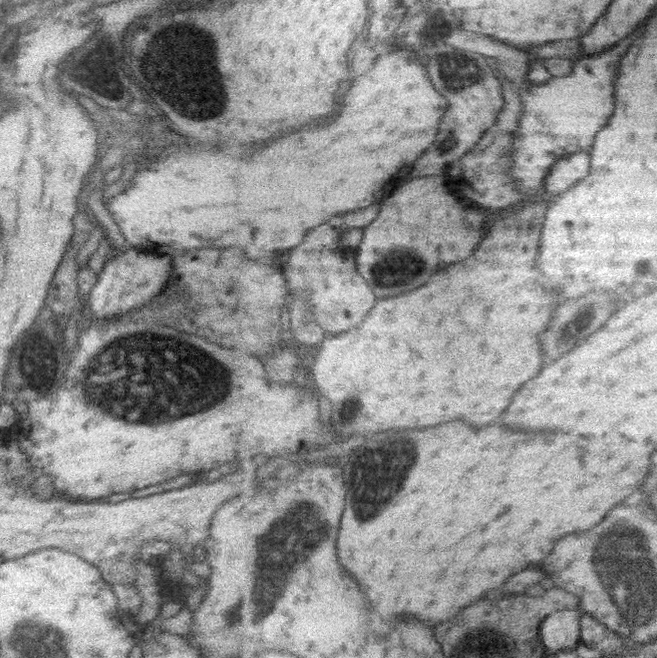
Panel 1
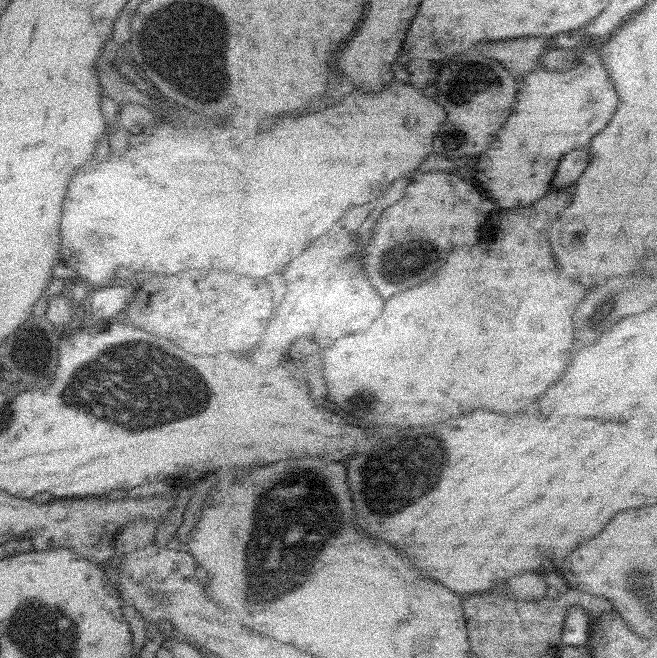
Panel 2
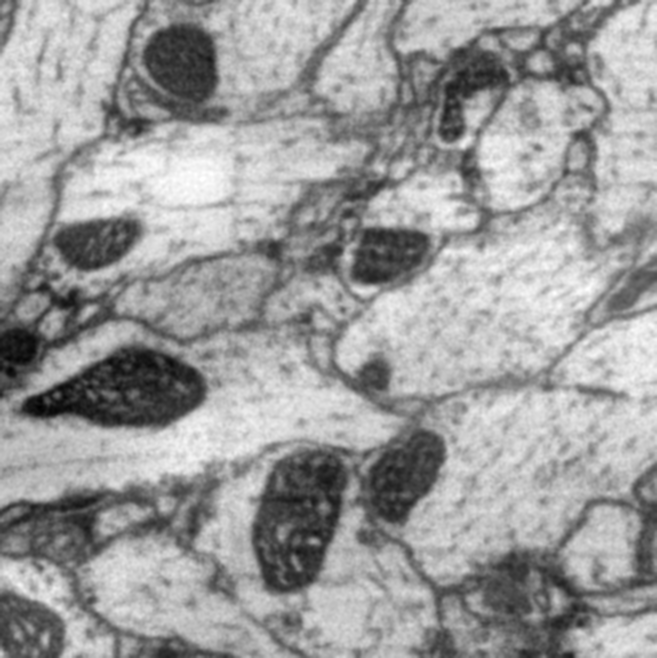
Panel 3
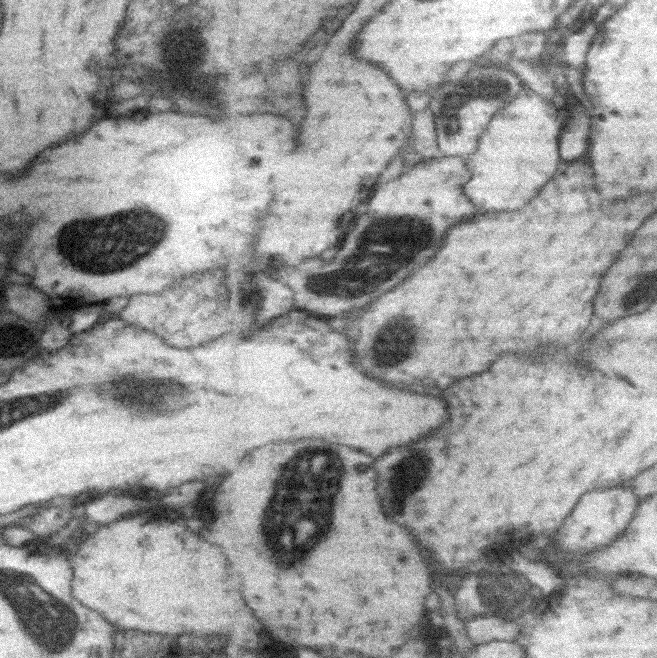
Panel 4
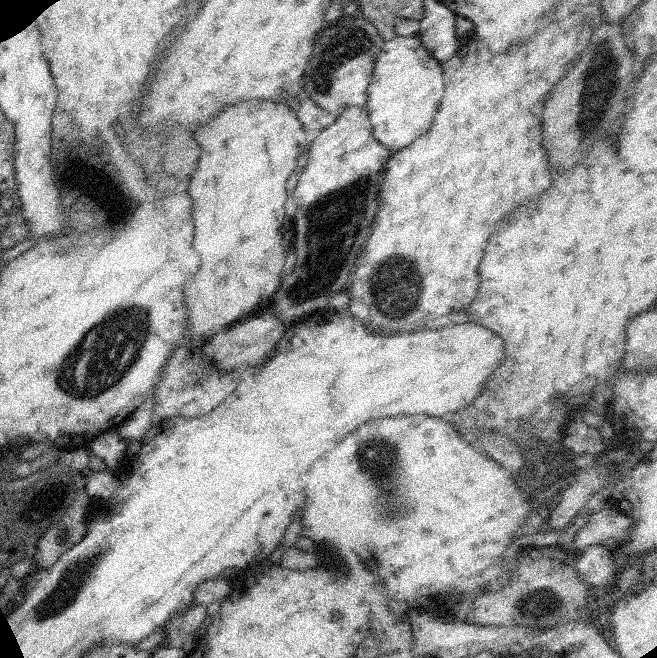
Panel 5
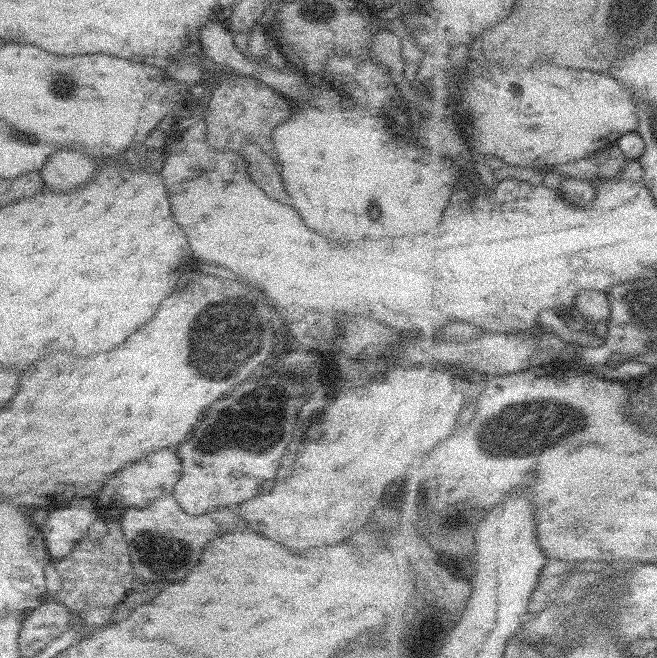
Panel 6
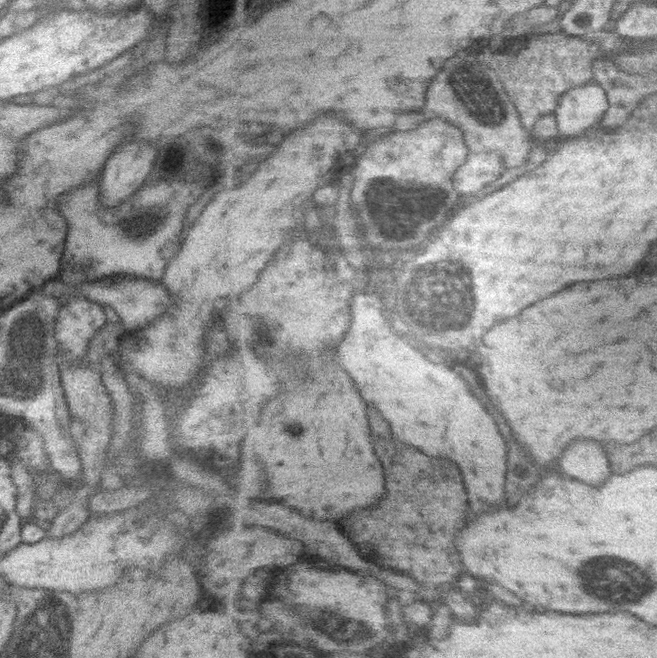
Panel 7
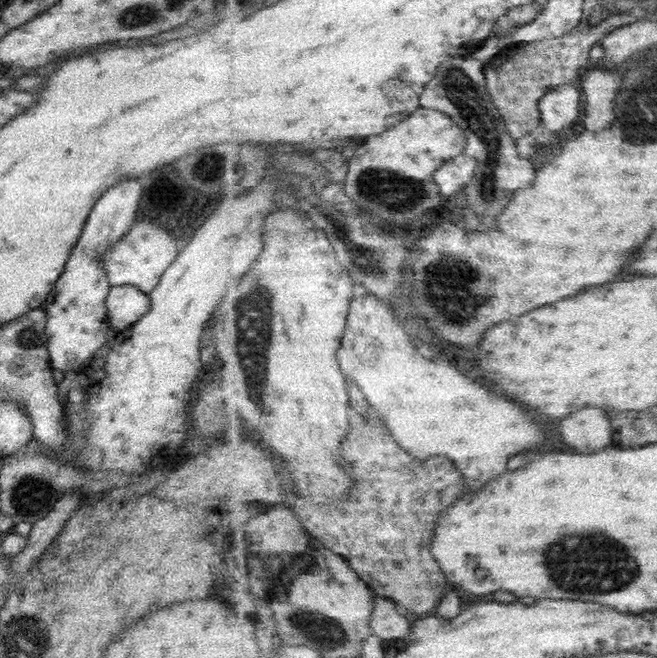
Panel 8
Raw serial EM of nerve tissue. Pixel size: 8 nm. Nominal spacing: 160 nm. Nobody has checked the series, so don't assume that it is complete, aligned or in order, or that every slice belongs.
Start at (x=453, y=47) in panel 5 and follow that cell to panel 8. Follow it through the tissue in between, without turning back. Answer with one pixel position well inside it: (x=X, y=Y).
(x=562, y=106)

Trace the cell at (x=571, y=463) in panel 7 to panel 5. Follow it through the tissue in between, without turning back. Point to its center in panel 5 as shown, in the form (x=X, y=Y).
(x=650, y=342)

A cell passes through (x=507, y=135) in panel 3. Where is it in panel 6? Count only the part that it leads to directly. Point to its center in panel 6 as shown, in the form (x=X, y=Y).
(x=140, y=481)

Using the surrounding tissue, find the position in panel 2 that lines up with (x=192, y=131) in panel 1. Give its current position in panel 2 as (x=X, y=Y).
(x=197, y=123)

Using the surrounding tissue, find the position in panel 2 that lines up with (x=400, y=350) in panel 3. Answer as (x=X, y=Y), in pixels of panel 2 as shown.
(x=408, y=354)

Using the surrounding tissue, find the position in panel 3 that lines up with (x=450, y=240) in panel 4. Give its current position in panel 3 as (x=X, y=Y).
(x=445, y=243)

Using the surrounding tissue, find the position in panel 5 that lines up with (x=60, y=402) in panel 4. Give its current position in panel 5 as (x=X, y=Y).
(x=132, y=526)

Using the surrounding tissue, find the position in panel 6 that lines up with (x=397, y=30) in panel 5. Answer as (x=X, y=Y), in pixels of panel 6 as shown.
(x=103, y=544)

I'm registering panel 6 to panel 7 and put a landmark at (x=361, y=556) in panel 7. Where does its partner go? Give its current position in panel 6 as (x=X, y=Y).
(x=317, y=96)

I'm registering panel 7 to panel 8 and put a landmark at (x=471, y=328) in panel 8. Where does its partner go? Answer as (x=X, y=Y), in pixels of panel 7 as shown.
(x=470, y=324)

